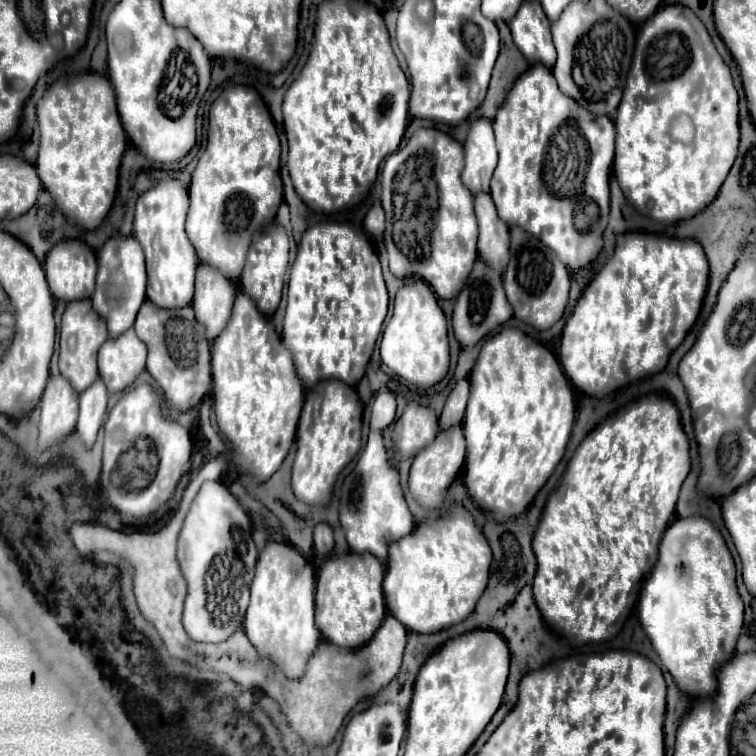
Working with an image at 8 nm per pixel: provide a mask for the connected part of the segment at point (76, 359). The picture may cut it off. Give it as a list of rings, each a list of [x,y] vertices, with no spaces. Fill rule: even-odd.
[[[90,299],[82,301],[70,301],[66,305],[66,311],[62,315],[62,329],[60,329],[60,373],[72,383],[72,387],[82,393],[98,379],[98,367],[96,367],[96,353],[100,345],[108,339],[106,333],[106,321],[98,317],[92,309]]]

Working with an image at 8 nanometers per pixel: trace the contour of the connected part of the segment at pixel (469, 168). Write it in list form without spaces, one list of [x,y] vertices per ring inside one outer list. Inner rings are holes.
[[[480,117],[470,123],[468,137],[464,141],[464,155],[466,165],[462,171],[462,181],[472,193],[488,191],[490,177],[498,163],[498,149],[494,139],[492,121]]]

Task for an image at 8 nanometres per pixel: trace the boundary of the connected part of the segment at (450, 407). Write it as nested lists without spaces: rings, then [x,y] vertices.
[[[458,379],[454,389],[450,391],[446,405],[442,409],[440,415],[440,429],[448,429],[452,425],[460,425],[464,411],[466,411],[466,403],[468,403],[468,379]]]

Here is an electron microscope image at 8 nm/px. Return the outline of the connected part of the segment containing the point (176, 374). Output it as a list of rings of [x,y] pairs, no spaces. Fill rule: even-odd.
[[[144,301],[136,323],[136,335],[148,345],[148,373],[158,381],[170,407],[186,411],[202,401],[210,391],[210,343],[204,337],[204,329],[196,325],[192,305],[184,309],[158,309],[152,301]]]

